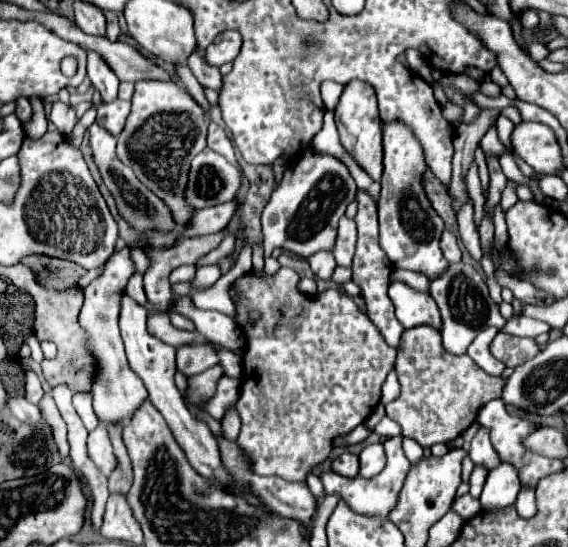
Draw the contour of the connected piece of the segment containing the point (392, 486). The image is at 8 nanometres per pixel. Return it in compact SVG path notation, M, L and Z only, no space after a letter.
M395 436L383 442L385 446L385 454L387 454L387 466L383 468L381 474L373 476L373 478L345 478L339 476L335 472L325 472L321 474L321 482L325 486L325 494L341 494L343 500L347 500L347 504L359 512L359 514L367 514L367 516L387 516L391 506L395 506L399 490L403 486L403 478L407 476L409 470L409 460L405 458L405 452L401 448L401 440L403 436Z

